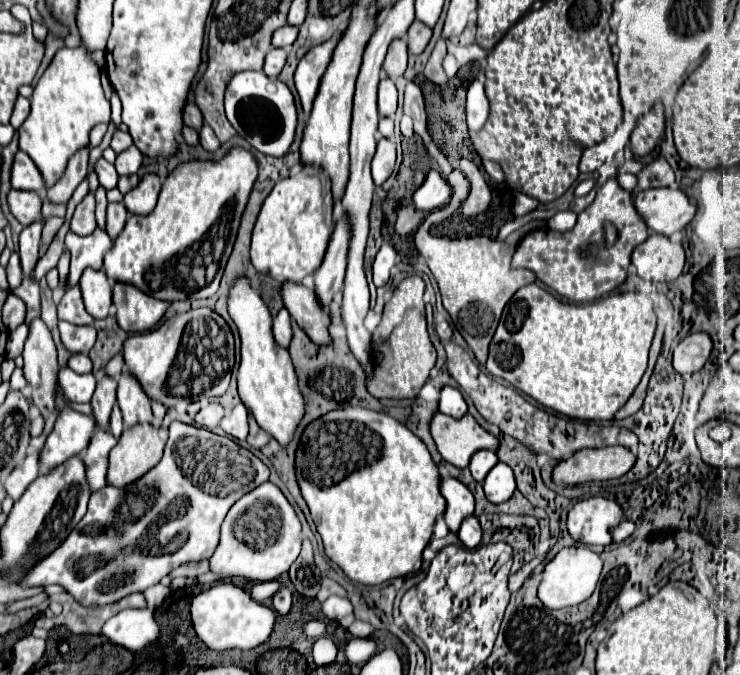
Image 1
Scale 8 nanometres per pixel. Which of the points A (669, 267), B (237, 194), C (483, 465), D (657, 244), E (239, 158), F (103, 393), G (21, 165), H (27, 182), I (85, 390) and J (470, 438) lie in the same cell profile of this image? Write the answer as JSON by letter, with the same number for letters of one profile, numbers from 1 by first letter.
{"A":1,"B":2,"C":3,"D":1,"E":2,"F":4,"G":5,"H":5,"I":6,"J":7}

